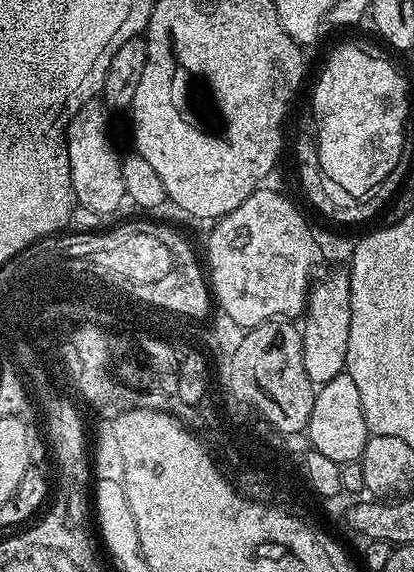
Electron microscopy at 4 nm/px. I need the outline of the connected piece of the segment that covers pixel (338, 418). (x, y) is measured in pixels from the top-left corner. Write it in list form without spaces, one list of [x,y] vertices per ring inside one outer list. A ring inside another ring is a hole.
[[[340,373],[317,387],[312,404],[312,416],[308,420],[305,433],[310,434],[309,445],[328,456],[328,460],[343,464],[361,459],[371,433],[366,426],[364,404],[360,404],[360,392],[356,389],[356,383],[350,374]]]

